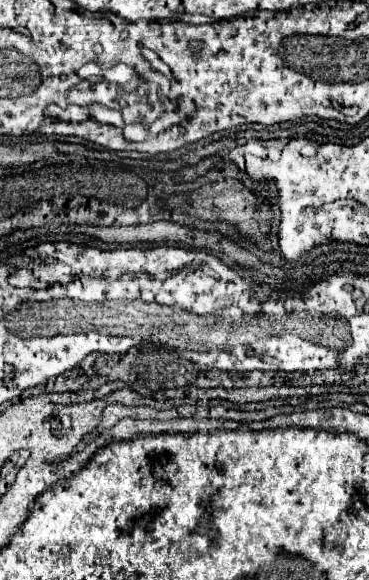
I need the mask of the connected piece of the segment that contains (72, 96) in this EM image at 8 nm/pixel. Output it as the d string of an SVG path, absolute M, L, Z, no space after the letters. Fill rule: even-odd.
M72 88L68 91L67 100L70 103L75 103L80 106L88 106L92 103L99 103L99 99L94 99L93 92L86 93L81 92L75 88Z

